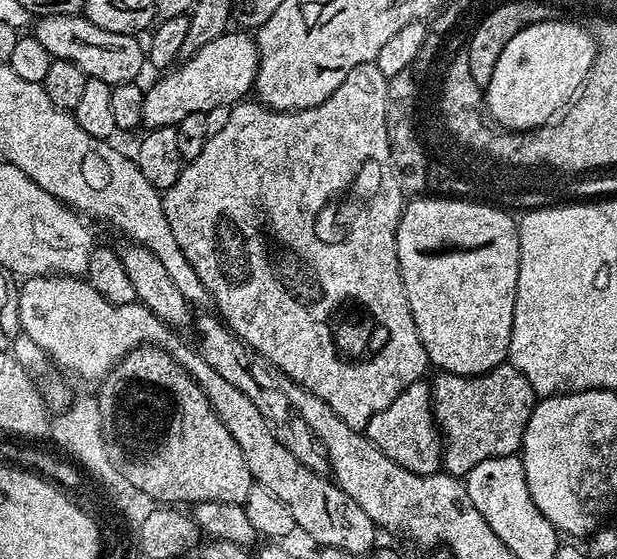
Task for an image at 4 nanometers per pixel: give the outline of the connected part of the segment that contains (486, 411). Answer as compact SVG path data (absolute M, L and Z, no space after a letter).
M505 362L479 375L438 373L435 376L432 402L444 436L442 465L447 474L464 477L480 461L521 452L524 429L528 429L536 396L520 369Z

